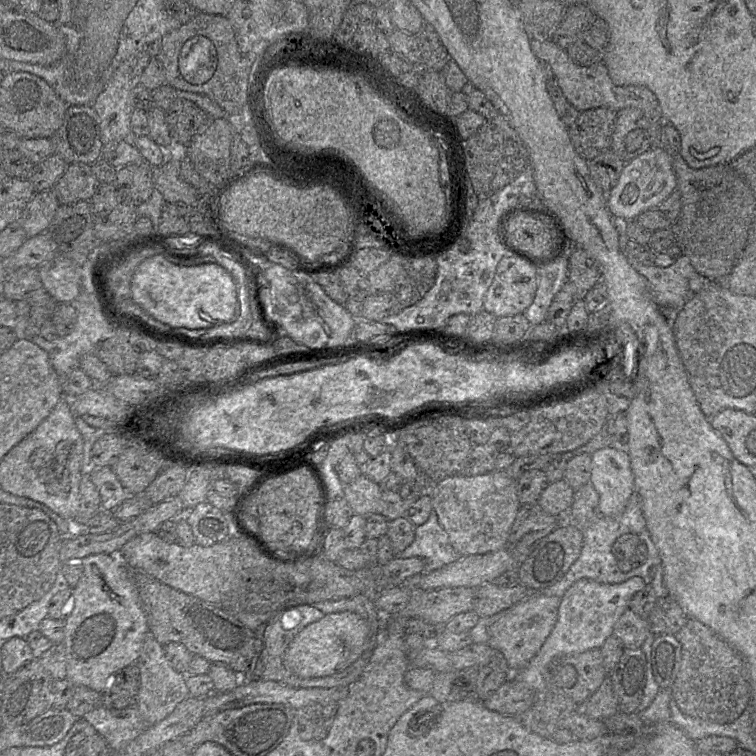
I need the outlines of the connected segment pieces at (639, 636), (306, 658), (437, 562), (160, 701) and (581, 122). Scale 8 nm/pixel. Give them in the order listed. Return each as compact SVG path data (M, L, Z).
M629 607L614 625L613 635L628 648L641 648L651 633L648 619L634 613Z
M352 612L330 613L297 633L284 652L283 662L289 671L299 677L325 677L346 669L372 645L373 626L369 621Z
M434 511L424 524L416 526L413 542L397 555L403 559L411 557L423 559L424 572L437 570L457 561L461 556L452 546Z
M152 634L145 639L136 664L140 669L141 680L135 706L146 721L147 727L152 727L170 715L178 704L190 696L186 675L176 671L170 665L164 652L164 646Z
M594 108L579 112L576 121L568 128L576 152L589 161L611 148L617 111Z

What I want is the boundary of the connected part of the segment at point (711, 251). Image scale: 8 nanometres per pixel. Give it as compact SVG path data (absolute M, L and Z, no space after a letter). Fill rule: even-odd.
M672 152L672 158L673 168L677 177L677 191L680 194L682 204L680 216L672 226L672 230L674 231L675 235L675 243L681 248L682 255L689 258L692 266L700 275L710 281L722 280L732 271L733 267L737 264L746 246L746 242L749 235L749 229L754 217L755 199L752 190L745 181L745 179L741 175L739 175L735 170L733 170L729 164L720 164L700 169L694 169L687 165L685 160L678 152Z

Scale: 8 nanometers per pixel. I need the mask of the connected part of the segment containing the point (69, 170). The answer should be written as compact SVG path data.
M72 163L68 164L52 189L60 204L69 204L80 200L90 201L99 185L91 165Z

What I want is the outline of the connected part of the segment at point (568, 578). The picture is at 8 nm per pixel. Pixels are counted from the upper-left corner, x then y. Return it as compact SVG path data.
M634 492L624 510L624 512L616 517L602 517L593 521L585 528L581 528L583 532L583 546L579 558L571 565L564 577L554 585L541 590L540 592L546 596L557 596L561 598L565 592L580 579L591 579L603 584L618 584L631 579L632 570L624 573L619 569L618 559L612 552L614 542L624 534L639 535L647 529L646 520L642 510L642 500L639 494Z

